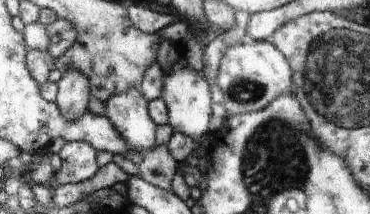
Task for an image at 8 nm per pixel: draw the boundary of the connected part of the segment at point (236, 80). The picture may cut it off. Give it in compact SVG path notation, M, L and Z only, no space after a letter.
M249 41L227 47L222 55L216 86L220 88L220 103L227 113L260 111L278 96L293 91L294 70L284 54L268 41Z

